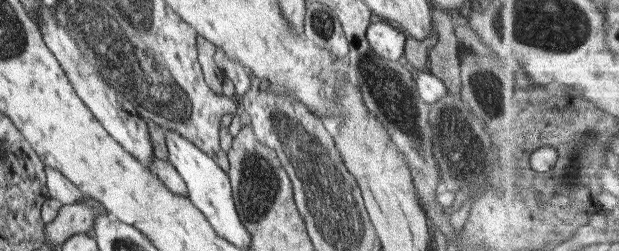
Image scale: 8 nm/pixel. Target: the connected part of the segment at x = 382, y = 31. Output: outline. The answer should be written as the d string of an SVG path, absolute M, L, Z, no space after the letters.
M374 20L367 28L366 36L371 49L386 60L395 62L404 55L407 36L391 24Z

